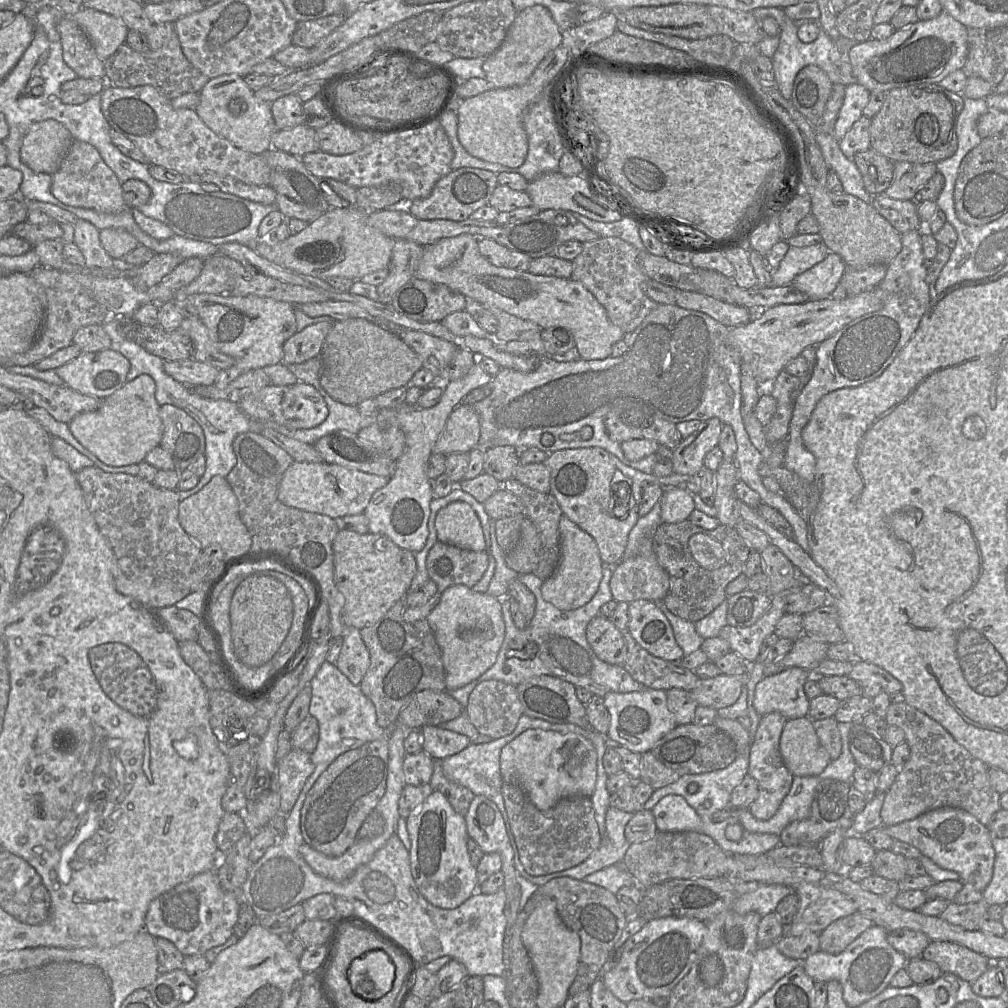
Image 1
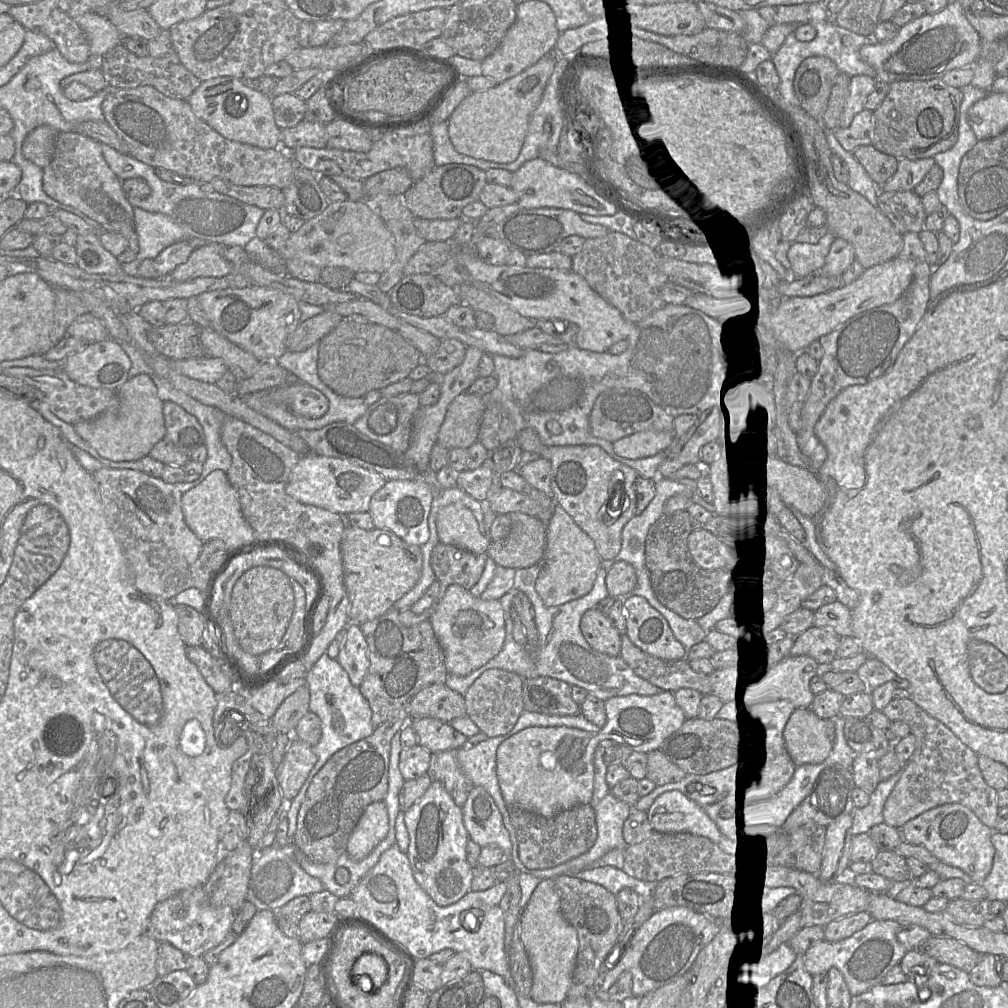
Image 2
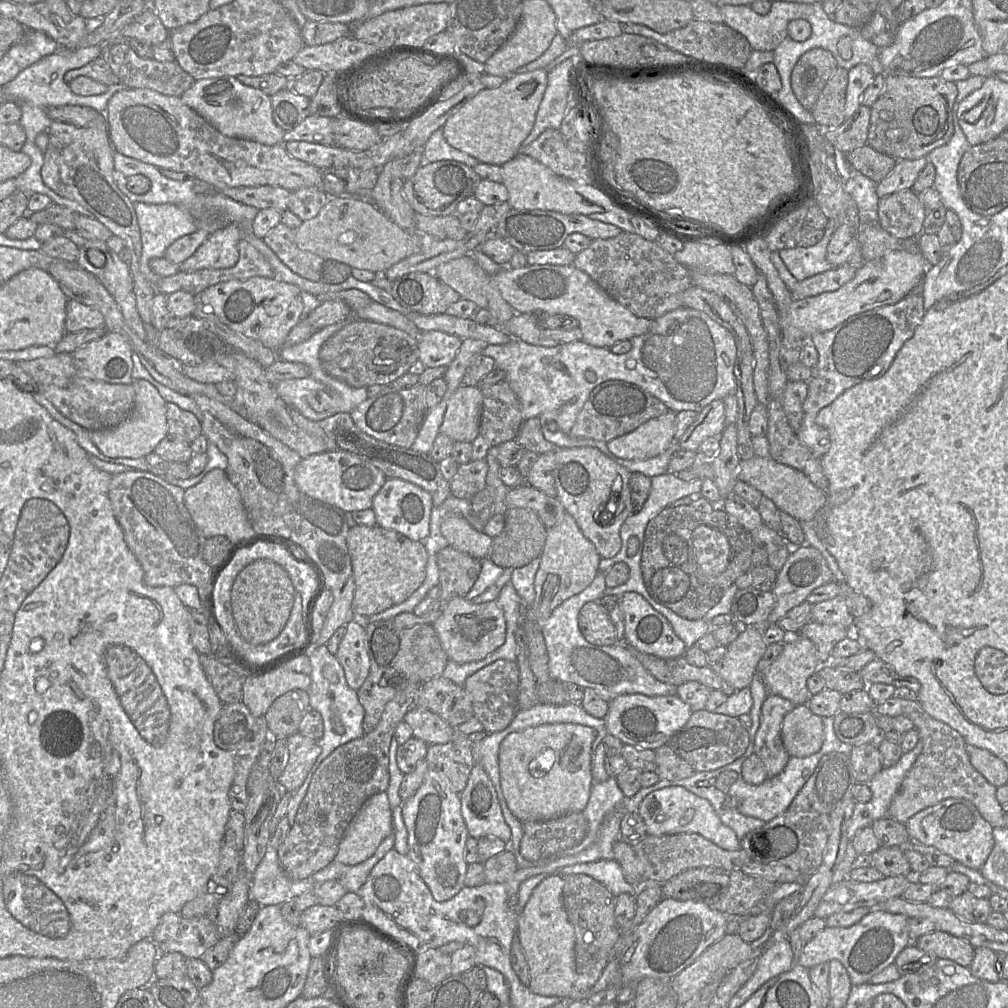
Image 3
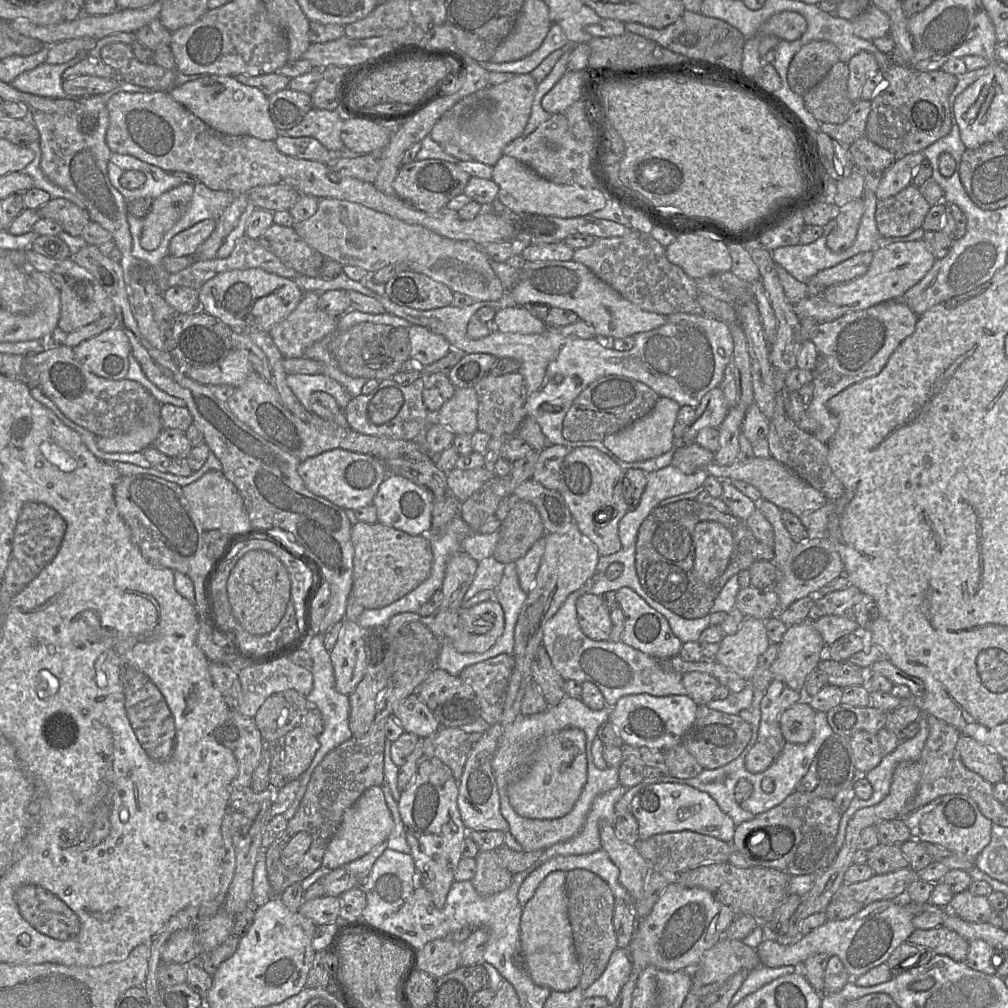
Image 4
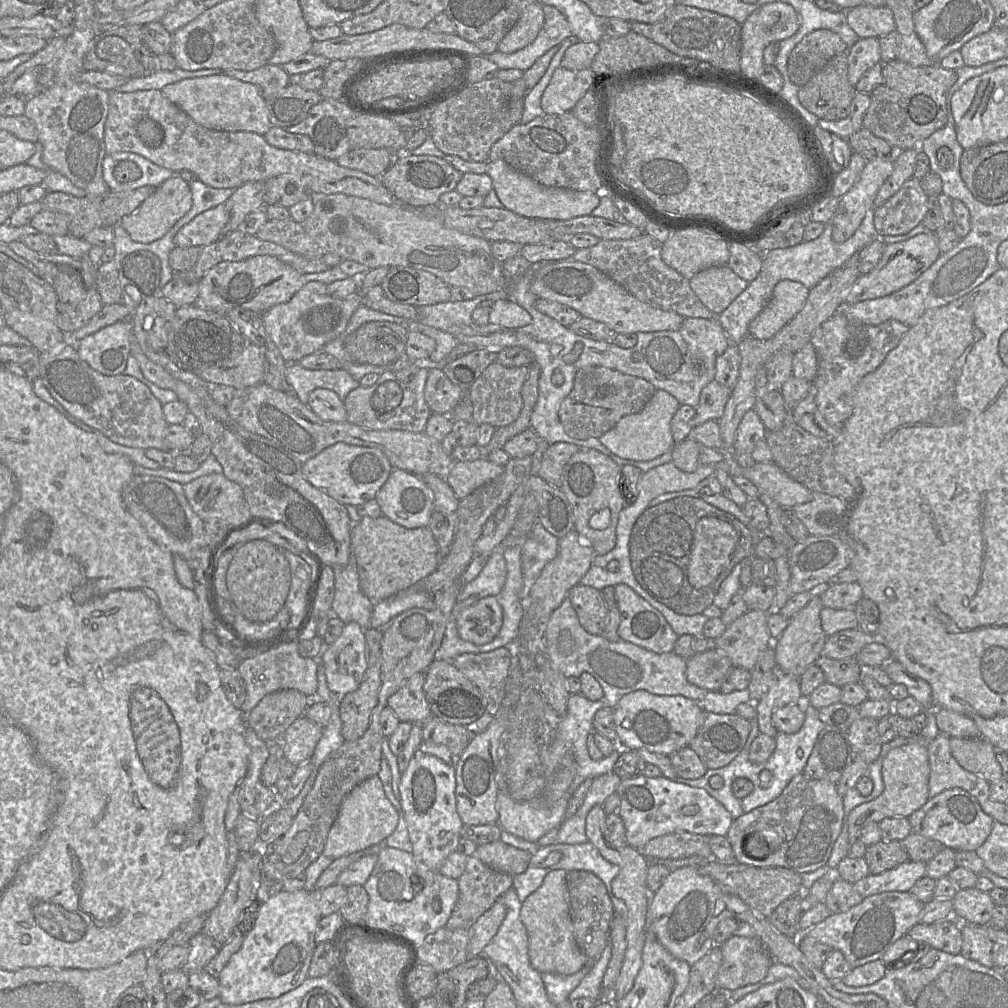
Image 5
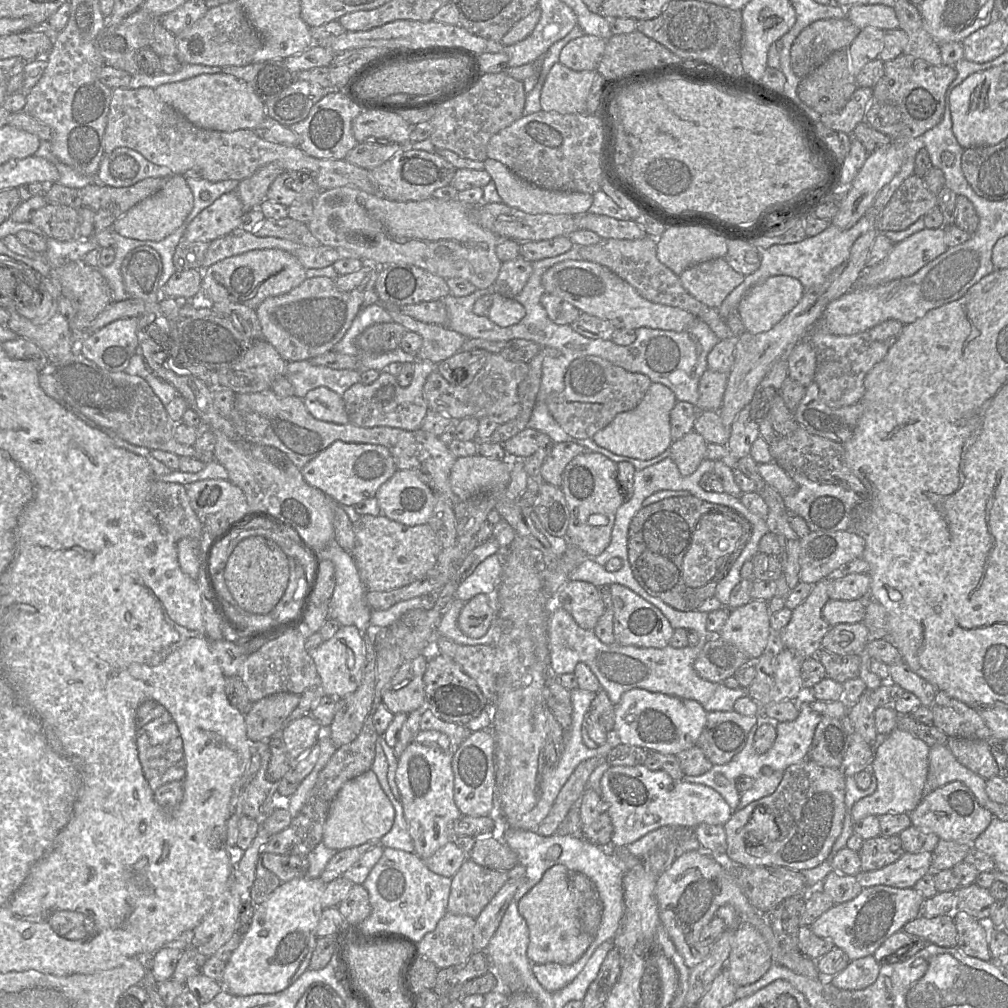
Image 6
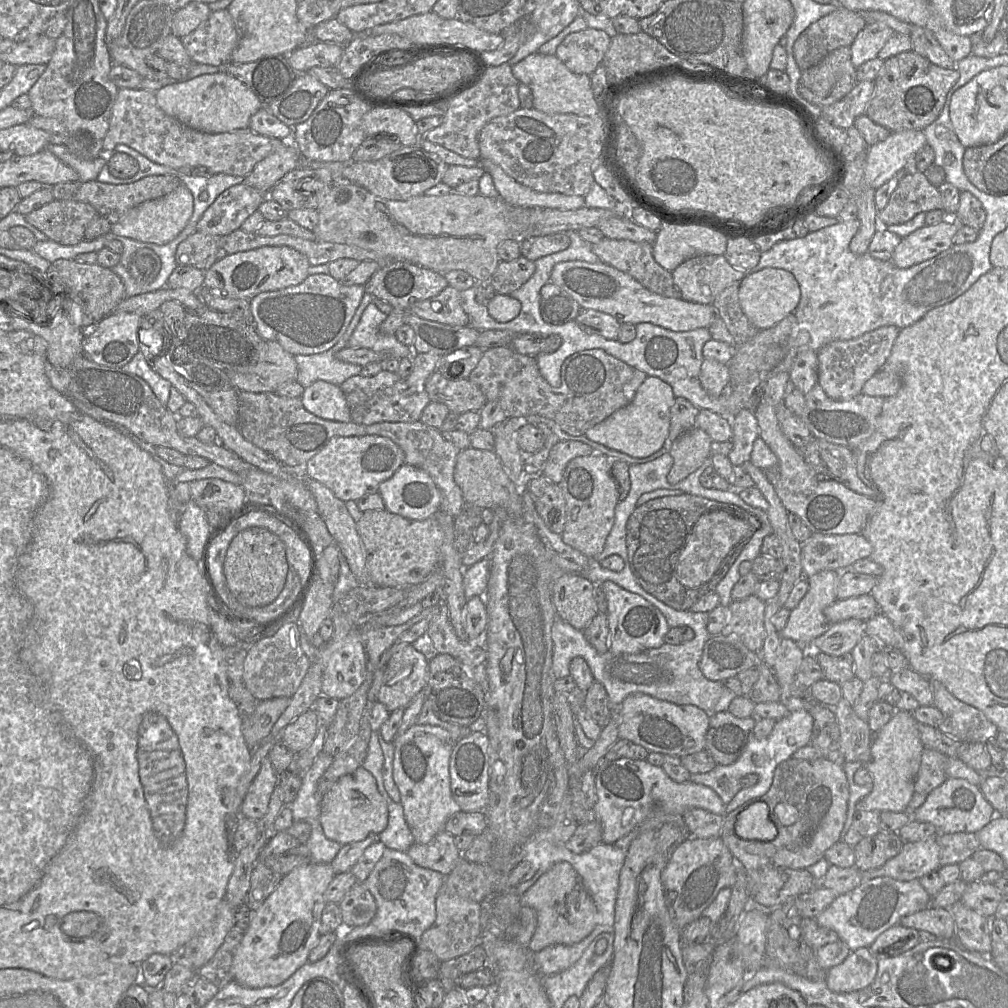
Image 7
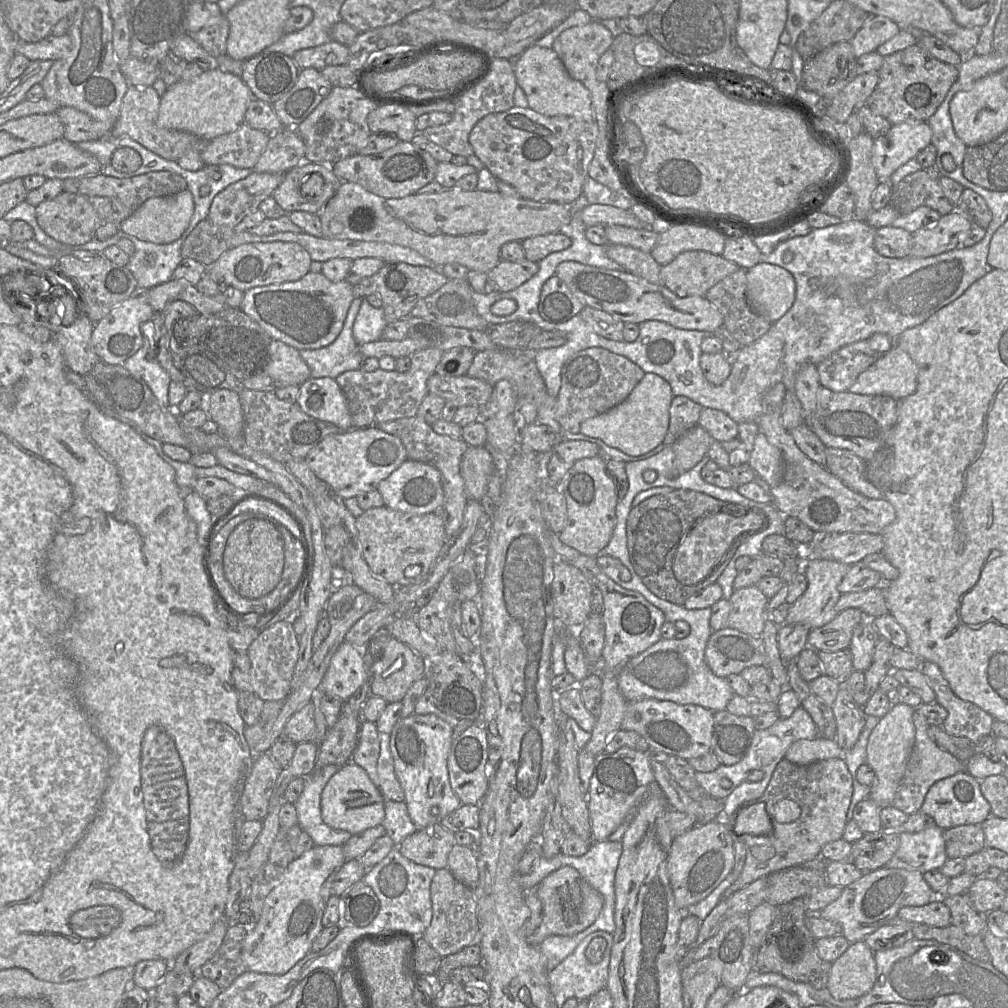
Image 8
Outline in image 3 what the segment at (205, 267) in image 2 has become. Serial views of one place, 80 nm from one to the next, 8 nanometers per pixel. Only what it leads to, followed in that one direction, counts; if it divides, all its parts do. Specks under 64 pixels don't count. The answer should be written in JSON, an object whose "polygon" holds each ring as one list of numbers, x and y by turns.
{"polygon":[[236,224,210,234,195,253,179,265,179,271,195,272,235,266,239,260,238,244,241,239,242,230]]}

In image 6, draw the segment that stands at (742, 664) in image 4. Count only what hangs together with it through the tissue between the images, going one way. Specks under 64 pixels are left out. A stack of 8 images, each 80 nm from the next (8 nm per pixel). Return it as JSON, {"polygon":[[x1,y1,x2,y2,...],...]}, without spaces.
{"polygon":[[752,599,729,611,719,636,755,661,770,647,769,617,767,602]]}

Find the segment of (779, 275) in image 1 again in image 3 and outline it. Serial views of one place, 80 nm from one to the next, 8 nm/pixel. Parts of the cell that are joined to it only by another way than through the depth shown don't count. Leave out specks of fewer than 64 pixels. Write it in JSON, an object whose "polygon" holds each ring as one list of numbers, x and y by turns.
{"polygon":[[828,219,828,224,824,229,825,233,817,244,810,247,797,246,779,251,781,259,798,282,834,268,827,260,826,253,836,227,837,225]]}

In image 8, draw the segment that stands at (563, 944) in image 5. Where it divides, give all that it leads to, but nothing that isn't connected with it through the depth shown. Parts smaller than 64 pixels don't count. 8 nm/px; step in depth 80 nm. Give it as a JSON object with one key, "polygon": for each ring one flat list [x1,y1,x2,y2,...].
{"polygon":[[562,866,548,874,536,887,542,903,542,919,532,934,532,944,540,946,545,938,552,935,575,935,589,927,603,907,603,897,581,874,571,866]]}

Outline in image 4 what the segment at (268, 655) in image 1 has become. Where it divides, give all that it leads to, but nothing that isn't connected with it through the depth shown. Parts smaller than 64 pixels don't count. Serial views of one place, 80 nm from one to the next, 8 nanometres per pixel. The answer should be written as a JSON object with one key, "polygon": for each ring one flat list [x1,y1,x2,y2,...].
{"polygon":[[263,550,245,553,232,569,227,593,237,622,248,633,264,635,276,628,290,601,291,583,286,568,279,559]]}

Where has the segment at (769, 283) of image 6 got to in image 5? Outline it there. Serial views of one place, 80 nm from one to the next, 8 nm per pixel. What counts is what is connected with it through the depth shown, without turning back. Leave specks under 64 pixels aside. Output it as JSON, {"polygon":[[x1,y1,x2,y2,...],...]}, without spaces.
{"polygon":[[790,279,780,280,772,295,749,325,749,335,766,340,774,336,803,308,810,289,802,283]]}

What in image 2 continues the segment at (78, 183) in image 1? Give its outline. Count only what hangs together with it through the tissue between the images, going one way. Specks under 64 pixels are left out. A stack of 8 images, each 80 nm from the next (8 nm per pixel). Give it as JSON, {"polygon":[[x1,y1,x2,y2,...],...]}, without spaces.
{"polygon":[[60,132,56,139,53,158,51,162,49,163,49,165,43,168,43,190,48,196,53,198,54,200,62,204,72,206,82,211,84,214,86,214,87,216,89,216,90,218,98,222,102,226,104,231,117,233,124,236,128,240,128,243,129,243,128,249,130,249,136,255,138,254,139,243,138,243,138,236,135,229,133,208,128,202,124,191,122,190,122,181,119,180,119,178,115,175,115,173,111,170,111,168,106,163,104,156,102,154,102,144,100,142,78,132]]}

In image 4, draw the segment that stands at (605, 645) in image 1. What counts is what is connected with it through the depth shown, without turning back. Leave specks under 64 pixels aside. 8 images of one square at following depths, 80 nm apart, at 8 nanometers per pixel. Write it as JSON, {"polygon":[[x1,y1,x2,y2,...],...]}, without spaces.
{"polygon":[[590,592,582,594,576,601,576,611,579,626,588,638,596,641,610,640,610,609,600,596]]}

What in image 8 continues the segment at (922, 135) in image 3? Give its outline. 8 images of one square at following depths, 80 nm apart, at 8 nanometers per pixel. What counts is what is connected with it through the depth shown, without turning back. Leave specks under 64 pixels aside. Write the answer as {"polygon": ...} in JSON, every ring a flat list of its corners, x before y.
{"polygon":[[916,43,884,57,878,75,879,82,866,106,896,125,906,121,928,121,957,80,959,67,938,60]]}

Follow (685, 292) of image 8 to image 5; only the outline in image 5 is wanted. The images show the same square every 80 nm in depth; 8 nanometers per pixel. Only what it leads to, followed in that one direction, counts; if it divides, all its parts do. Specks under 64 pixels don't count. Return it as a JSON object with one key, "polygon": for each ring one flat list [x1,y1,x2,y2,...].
{"polygon":[[727,264,702,270,689,282,693,292,715,315,725,310,749,283]]}

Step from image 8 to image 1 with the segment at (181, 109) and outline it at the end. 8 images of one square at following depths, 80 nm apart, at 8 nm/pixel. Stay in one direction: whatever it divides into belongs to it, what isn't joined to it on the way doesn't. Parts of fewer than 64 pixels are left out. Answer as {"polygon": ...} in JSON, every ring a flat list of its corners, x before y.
{"polygon":[[237,74,222,75,210,79,199,93,200,102,195,112,215,134,228,140,237,148,253,154,264,154,272,148,272,136,278,131,271,112,272,103,256,98,254,92,244,82,244,78]]}

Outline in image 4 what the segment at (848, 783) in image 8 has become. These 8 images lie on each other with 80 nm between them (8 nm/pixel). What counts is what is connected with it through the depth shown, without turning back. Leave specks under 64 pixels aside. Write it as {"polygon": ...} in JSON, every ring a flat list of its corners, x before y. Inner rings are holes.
{"polygon":[[795,790,779,805,737,825,732,845,742,854,751,867,772,868,790,876,811,874,822,868,826,870,826,858,838,832,840,819,841,815,836,810,833,800],[766,826,784,827,793,833,794,845,792,849,779,859,761,859,746,846,747,835,754,829,758,829,759,831,756,832,758,833]]}

